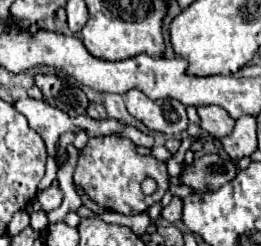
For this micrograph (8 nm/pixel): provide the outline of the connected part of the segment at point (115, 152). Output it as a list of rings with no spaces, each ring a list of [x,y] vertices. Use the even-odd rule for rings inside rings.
[[[112,134],[112,136],[100,136],[88,140],[88,144],[84,146],[78,158],[78,166],[74,170],[74,184],[82,186],[86,194],[100,206],[132,216],[132,214],[146,212],[154,202],[160,202],[160,198],[166,194],[170,186],[170,180],[168,180],[166,162],[156,160],[154,156],[140,156],[136,152],[136,146],[128,138]],[[148,176],[154,178],[158,184],[156,192],[150,196],[146,196],[140,190],[140,182]]]

